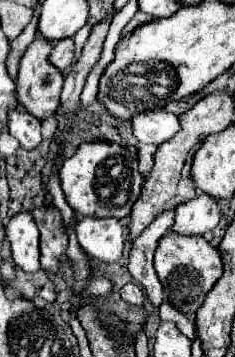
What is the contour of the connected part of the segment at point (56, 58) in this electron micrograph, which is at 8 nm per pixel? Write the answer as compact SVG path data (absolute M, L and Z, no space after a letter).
M66 38L62 42L56 42L52 52L50 52L50 64L56 66L58 70L64 70L74 58L74 42L72 38Z

